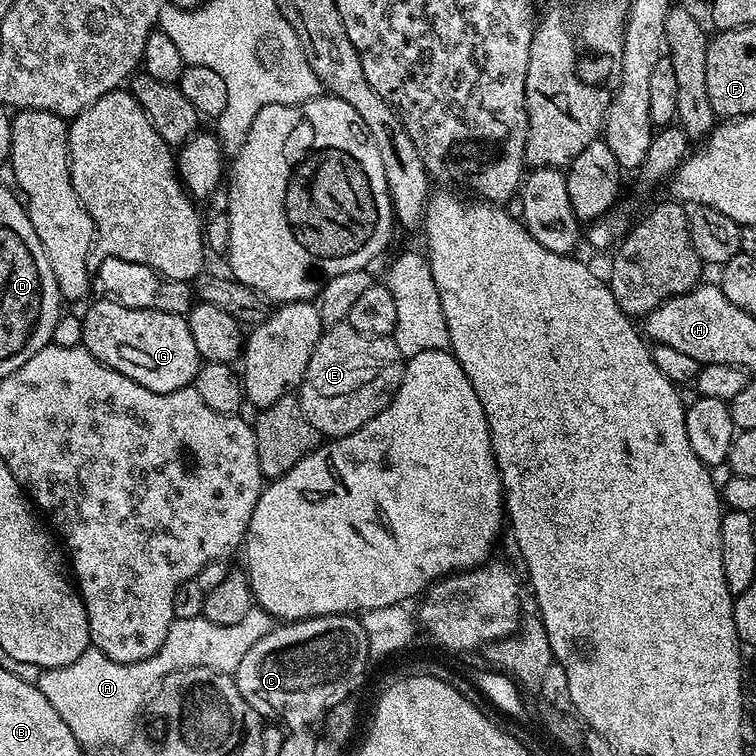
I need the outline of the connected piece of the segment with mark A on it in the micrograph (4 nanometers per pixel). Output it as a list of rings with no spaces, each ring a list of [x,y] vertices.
[[[263,610],[246,614],[246,618],[242,618],[242,622],[234,622],[234,626],[218,626],[202,614],[194,618],[175,619],[166,634],[166,642],[162,642],[160,649],[142,662],[133,664],[114,662],[106,658],[106,654],[90,646],[79,658],[70,662],[70,666],[43,669],[38,687],[40,693],[46,698],[46,702],[50,702],[54,710],[58,710],[58,718],[62,718],[66,726],[70,726],[70,734],[74,734],[81,748],[91,750],[91,748],[117,747],[116,749],[119,749],[128,743],[128,738],[134,731],[134,725],[146,701],[167,676],[187,668],[209,668],[215,672],[235,673],[242,658],[246,658],[246,650],[250,650],[250,646],[254,646],[254,642],[261,640],[267,632],[271,632],[273,627],[273,617]]]

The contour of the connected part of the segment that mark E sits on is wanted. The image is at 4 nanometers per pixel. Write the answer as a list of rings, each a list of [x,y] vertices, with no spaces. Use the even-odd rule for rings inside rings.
[[[347,322],[333,324],[327,330],[321,332],[320,340],[314,346],[314,354],[310,354],[310,366],[306,366],[306,374],[304,381],[300,383],[298,389],[298,399],[302,410],[306,414],[306,418],[310,418],[310,426],[316,428],[317,433],[324,438],[335,438],[338,436],[345,436],[354,430],[358,430],[362,426],[366,426],[366,422],[370,422],[370,418],[374,418],[385,406],[392,401],[394,394],[398,390],[398,386],[404,377],[405,357],[400,355],[398,346],[395,340],[387,336],[371,336],[370,334],[358,334],[358,330],[351,328]]]

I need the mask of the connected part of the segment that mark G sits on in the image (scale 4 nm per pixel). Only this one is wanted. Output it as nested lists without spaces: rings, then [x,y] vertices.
[[[111,298],[103,299],[97,304],[89,303],[88,313],[82,316],[82,344],[96,360],[146,386],[151,392],[173,392],[187,388],[195,381],[202,361],[185,317],[149,308],[127,308]]]

